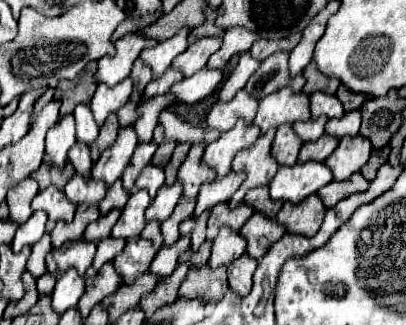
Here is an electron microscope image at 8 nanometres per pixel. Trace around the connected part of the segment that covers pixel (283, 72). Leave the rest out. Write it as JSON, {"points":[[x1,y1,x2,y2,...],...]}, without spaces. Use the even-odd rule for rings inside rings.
{"points":[[277,53,269,59,265,59,259,69,249,77,245,91,249,93,249,97,261,101,263,97,289,87,293,89,293,93,301,93,303,85,305,85,305,77,297,75,297,77,289,77,289,69,287,69,287,53]]}

